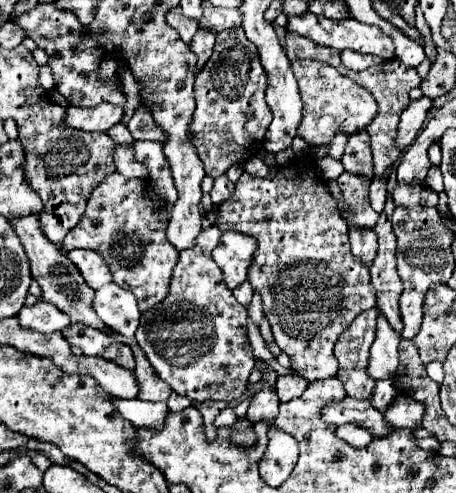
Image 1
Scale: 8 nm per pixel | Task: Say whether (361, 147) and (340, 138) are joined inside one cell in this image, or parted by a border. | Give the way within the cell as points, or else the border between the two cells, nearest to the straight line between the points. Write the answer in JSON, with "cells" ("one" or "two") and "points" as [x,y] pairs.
{"cells":"two","points":[[340,160],[343,157],[343,154],[345,153],[345,148],[349,139],[349,135]]}

